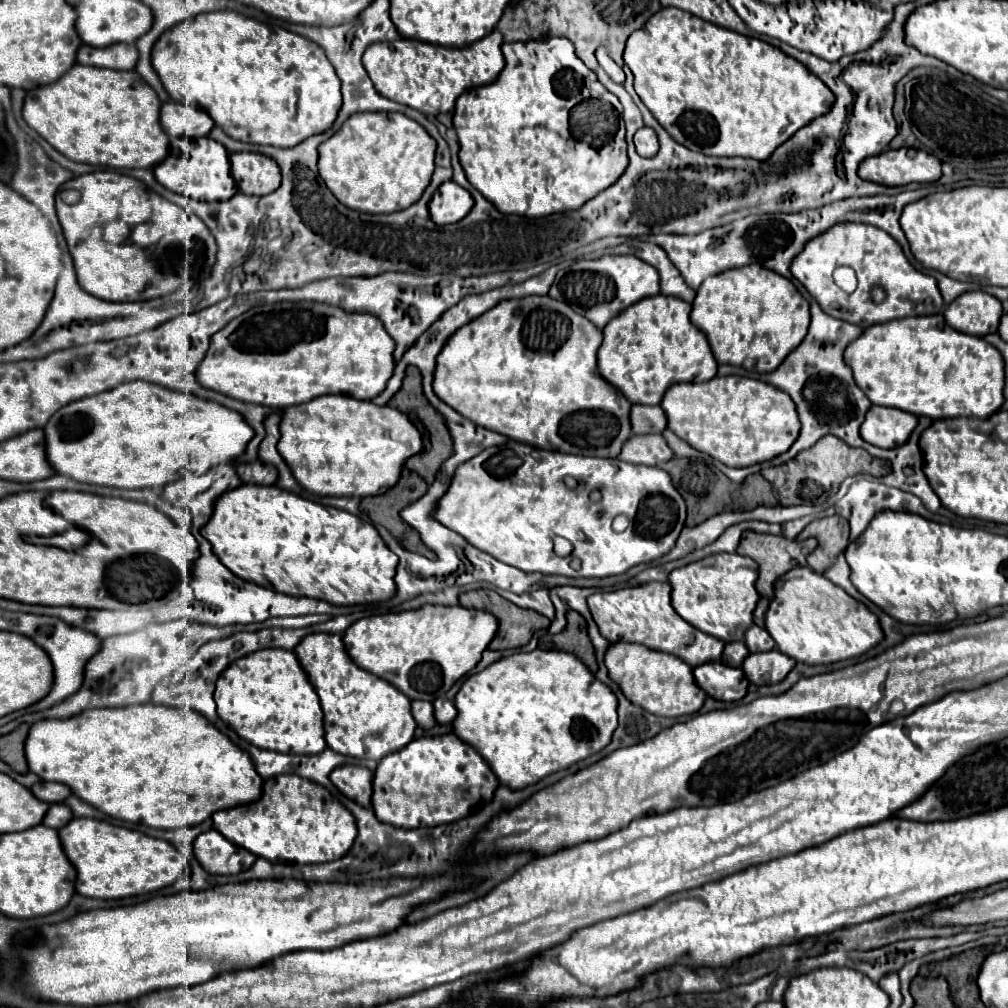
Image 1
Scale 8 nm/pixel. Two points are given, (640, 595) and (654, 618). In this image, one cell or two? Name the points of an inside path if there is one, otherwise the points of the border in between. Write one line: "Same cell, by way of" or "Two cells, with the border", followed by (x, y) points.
Same cell, by way of (648, 600)

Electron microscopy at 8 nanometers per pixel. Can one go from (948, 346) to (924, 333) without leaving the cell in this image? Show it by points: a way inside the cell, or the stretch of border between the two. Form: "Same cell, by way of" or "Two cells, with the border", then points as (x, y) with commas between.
Same cell, by way of (938, 337)

